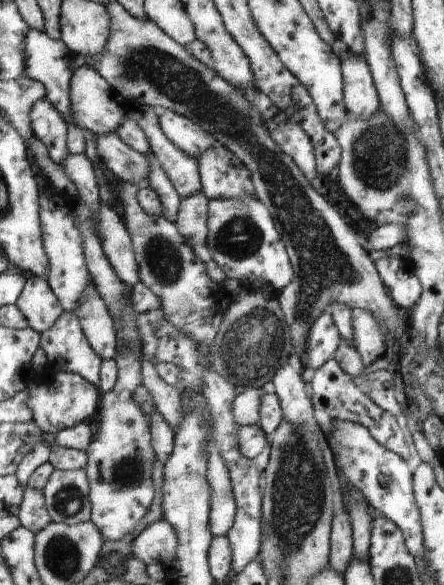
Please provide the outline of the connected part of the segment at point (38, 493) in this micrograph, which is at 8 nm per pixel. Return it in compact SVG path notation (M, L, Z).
M26 486L20 507L21 511L17 518L20 520L20 526L24 526L28 531L37 534L48 525L48 522L52 521L46 509L43 490Z

